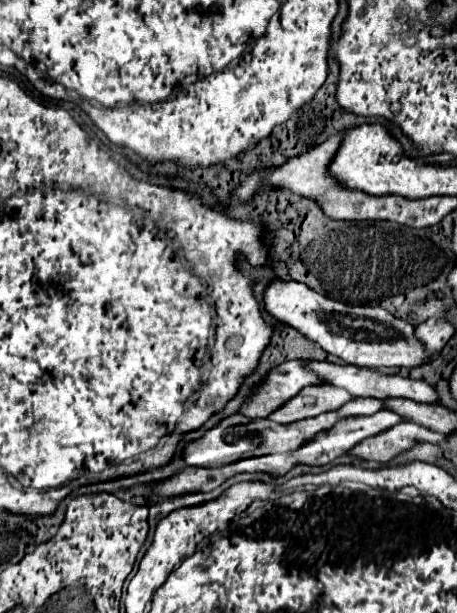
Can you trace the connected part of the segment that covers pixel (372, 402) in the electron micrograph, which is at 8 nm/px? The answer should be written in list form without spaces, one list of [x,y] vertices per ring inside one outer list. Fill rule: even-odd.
[[[353,398],[337,410],[329,410],[329,412],[323,412],[315,418],[303,418],[303,420],[297,420],[291,424],[275,424],[269,418],[245,418],[241,414],[233,414],[233,416],[223,418],[217,426],[207,430],[201,438],[191,440],[183,448],[181,460],[187,466],[223,466],[227,462],[235,462],[235,460],[249,458],[249,456],[261,456],[267,452],[289,452],[291,448],[297,448],[299,444],[303,444],[303,440],[307,440],[307,436],[315,436],[313,432],[319,432],[323,428],[331,428],[331,424],[335,424],[335,420],[341,420],[343,416],[369,414],[369,412],[377,412],[383,408],[385,408],[383,400]]]

